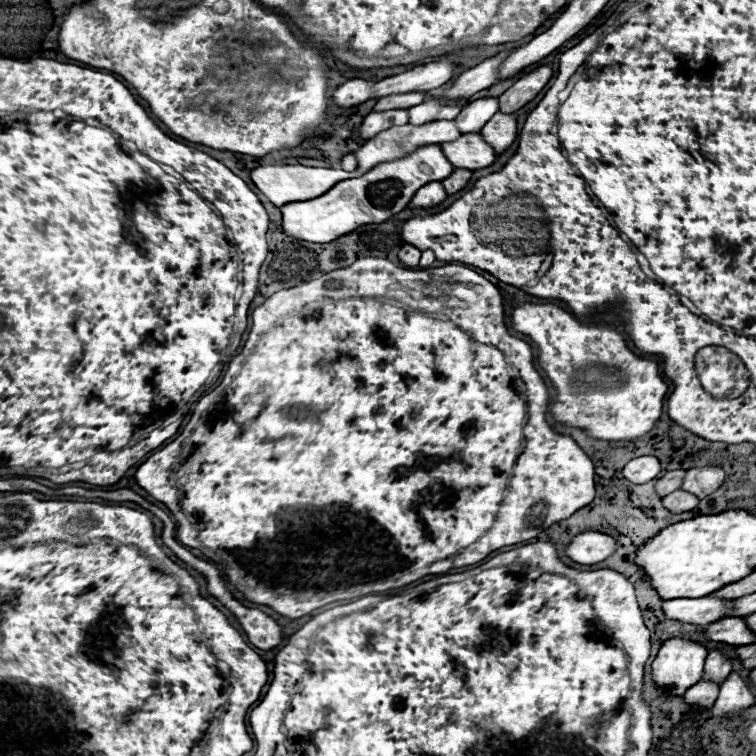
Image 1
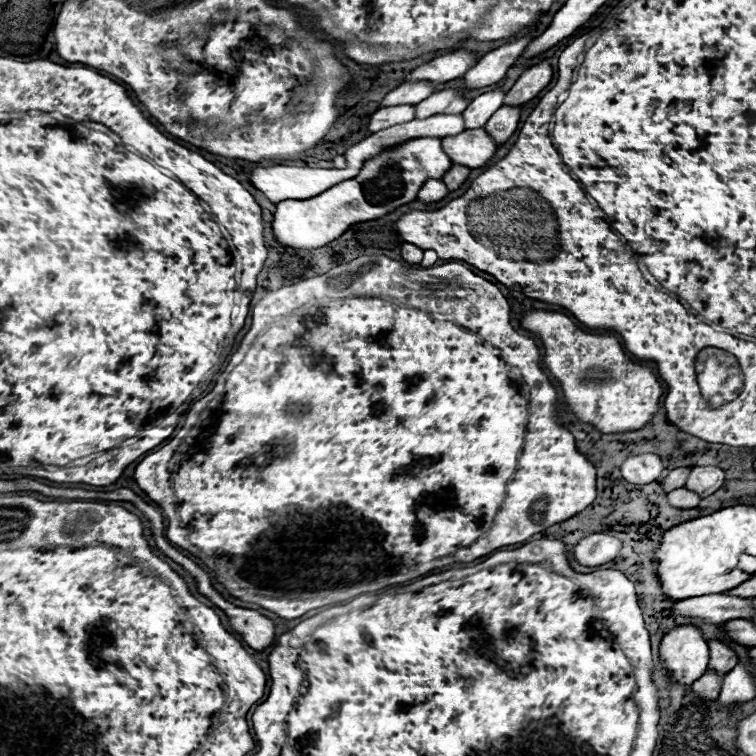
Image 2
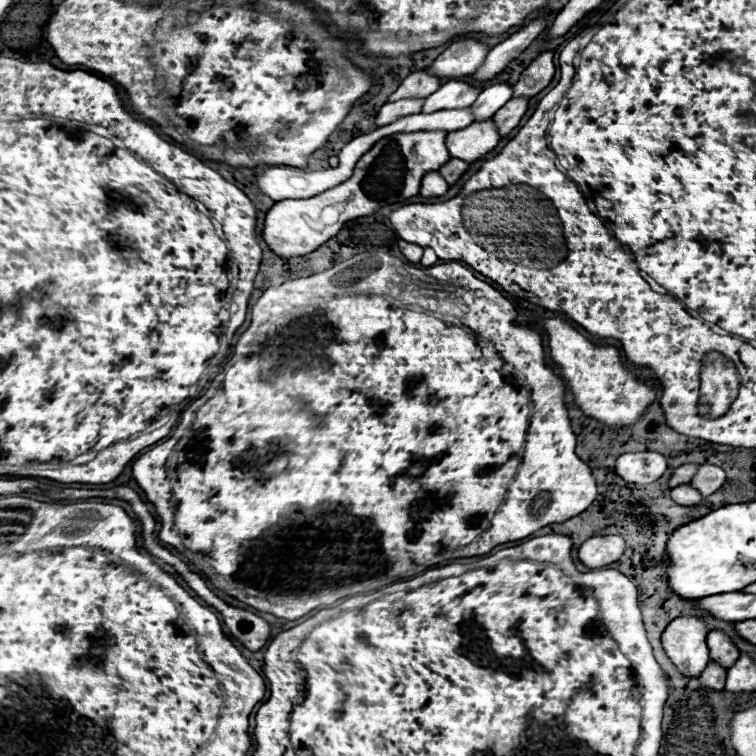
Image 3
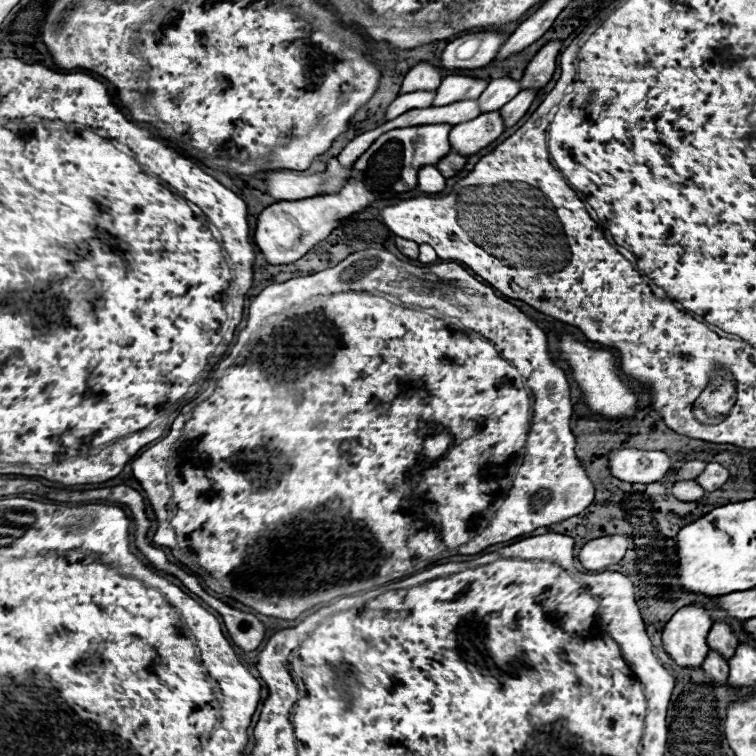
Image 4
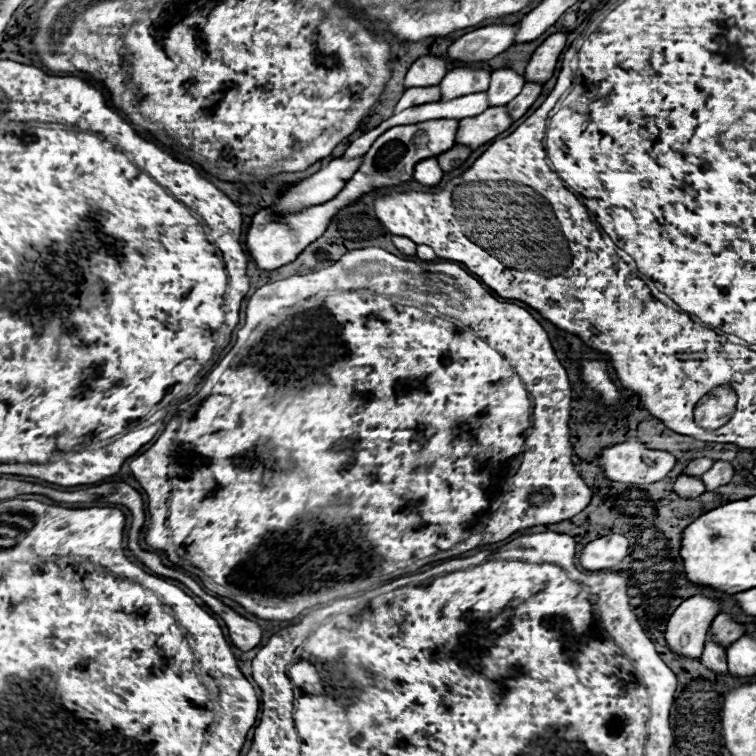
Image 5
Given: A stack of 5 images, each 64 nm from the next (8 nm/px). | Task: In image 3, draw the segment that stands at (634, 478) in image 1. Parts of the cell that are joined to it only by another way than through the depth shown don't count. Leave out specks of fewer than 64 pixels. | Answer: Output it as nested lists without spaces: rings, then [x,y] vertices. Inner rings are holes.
[[[628,452],[616,462],[616,474],[632,484],[652,484],[664,474],[666,468],[666,458],[658,452]]]

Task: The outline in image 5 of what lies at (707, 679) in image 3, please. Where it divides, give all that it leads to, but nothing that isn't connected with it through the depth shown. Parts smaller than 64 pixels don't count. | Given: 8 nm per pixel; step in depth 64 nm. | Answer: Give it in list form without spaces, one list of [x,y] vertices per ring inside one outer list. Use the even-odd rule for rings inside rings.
[[[706,640],[706,646],[704,646],[704,652],[702,652],[700,662],[708,670],[712,670],[716,674],[726,674],[728,672],[728,668],[726,668],[726,652],[724,652],[722,646],[714,644],[712,640]]]

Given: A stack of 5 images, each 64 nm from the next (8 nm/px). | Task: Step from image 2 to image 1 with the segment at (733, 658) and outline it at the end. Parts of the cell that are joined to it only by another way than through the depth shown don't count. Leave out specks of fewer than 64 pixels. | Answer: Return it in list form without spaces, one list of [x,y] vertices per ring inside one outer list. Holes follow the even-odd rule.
[[[712,650],[706,658],[706,666],[704,666],[704,678],[708,678],[710,682],[724,682],[724,678],[728,678],[728,674],[732,672],[732,662],[720,652],[720,650]]]

